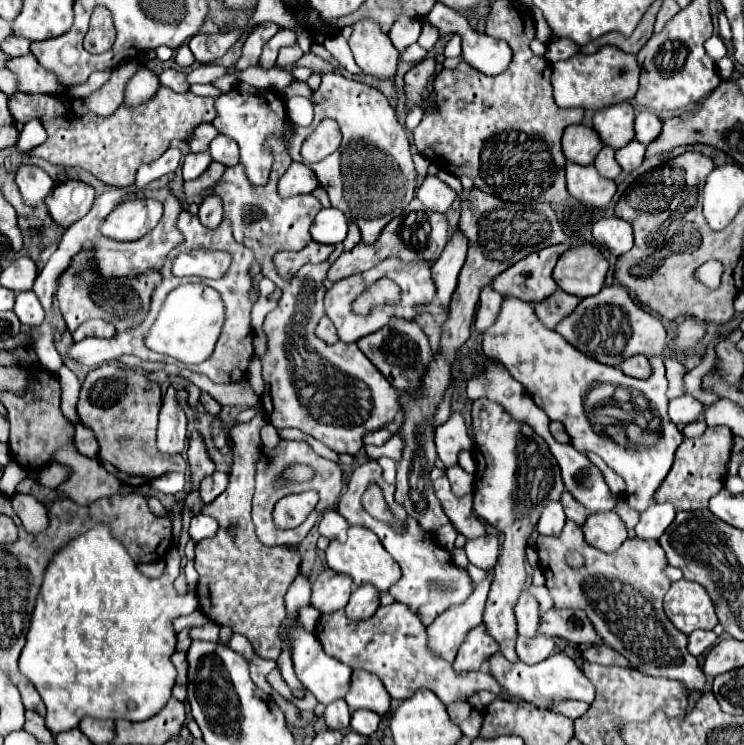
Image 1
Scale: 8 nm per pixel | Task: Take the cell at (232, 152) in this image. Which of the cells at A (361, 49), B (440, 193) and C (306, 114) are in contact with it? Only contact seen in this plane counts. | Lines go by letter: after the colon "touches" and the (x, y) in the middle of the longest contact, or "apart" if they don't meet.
A: apart
B: apart
C: apart

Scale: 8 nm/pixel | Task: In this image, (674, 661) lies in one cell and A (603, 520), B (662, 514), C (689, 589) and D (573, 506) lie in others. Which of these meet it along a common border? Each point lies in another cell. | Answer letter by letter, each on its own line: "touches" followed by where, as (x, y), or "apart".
A: touches (597, 547)
B: touches (645, 538)
C: touches (666, 614)
D: touches (574, 521)

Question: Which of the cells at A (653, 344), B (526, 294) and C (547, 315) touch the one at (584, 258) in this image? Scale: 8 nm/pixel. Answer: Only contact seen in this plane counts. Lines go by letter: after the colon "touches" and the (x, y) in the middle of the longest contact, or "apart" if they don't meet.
A: touches (592, 295)
B: touches (555, 265)
C: touches (569, 293)

